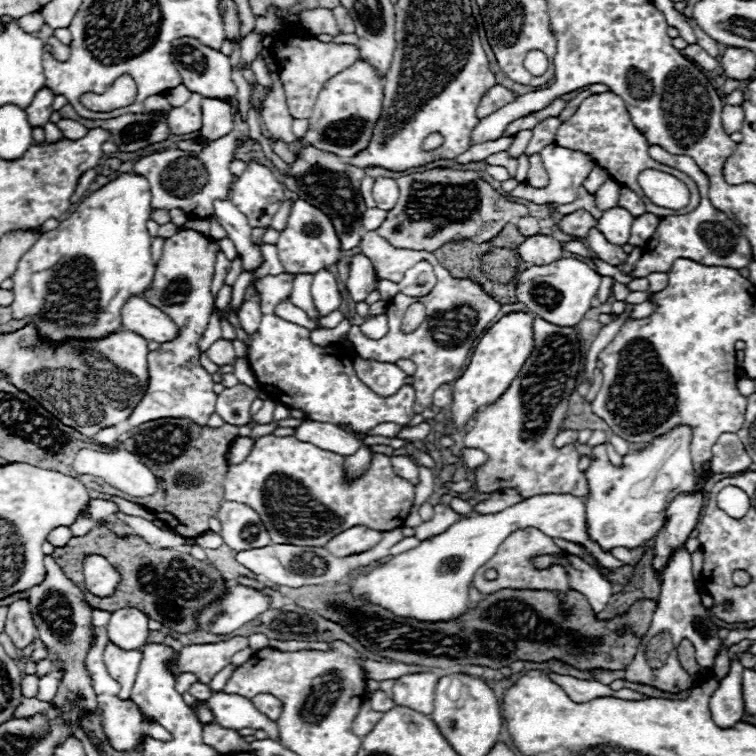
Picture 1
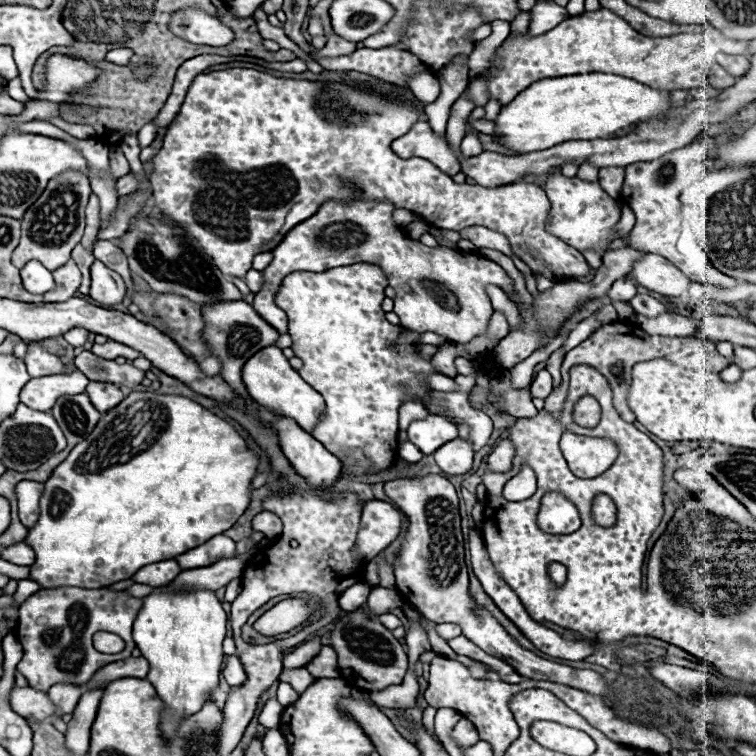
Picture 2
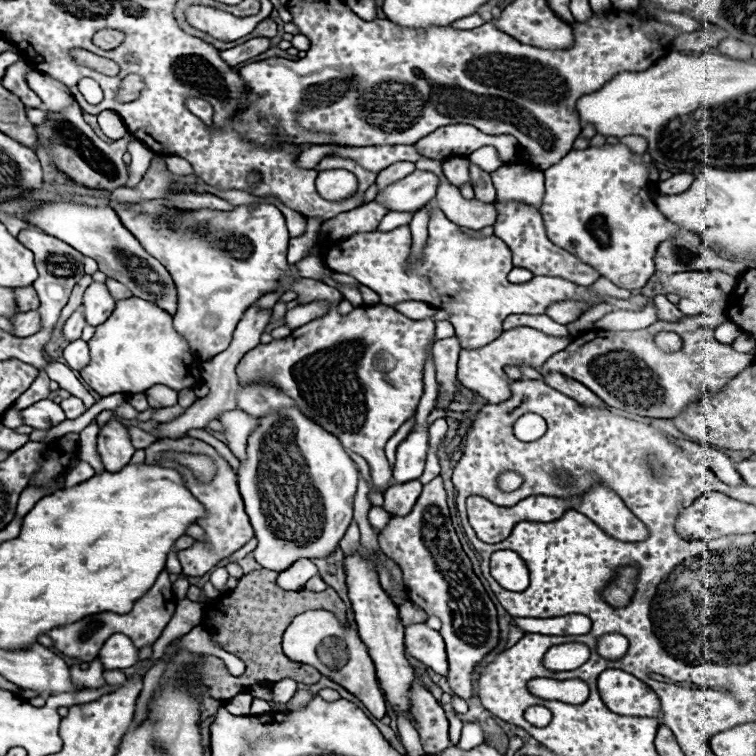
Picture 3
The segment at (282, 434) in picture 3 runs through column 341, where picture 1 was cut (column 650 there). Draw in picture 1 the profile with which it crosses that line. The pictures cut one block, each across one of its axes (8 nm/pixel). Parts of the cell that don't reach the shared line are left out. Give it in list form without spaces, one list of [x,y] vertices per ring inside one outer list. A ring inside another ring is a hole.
[[[676,426],[668,434],[654,438],[642,450],[630,452],[622,458],[622,466],[614,466],[606,456],[606,446],[592,448],[592,460],[588,470],[584,472],[588,478],[588,496],[586,496],[586,522],[588,522],[588,536],[596,542],[604,552],[612,552],[614,548],[622,546],[626,550],[644,546],[644,542],[652,540],[658,530],[662,528],[662,520],[666,518],[666,508],[674,500],[674,496],[682,492],[692,492],[696,488],[696,474],[690,456],[690,442],[692,442],[692,428],[690,426]]]

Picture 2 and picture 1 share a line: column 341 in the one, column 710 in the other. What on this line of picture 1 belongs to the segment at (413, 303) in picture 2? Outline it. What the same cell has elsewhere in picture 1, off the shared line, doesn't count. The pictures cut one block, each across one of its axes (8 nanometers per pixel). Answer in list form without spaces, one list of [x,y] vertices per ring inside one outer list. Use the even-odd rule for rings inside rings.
[[[650,146],[650,156],[660,164],[668,164],[676,170],[686,172],[696,182],[696,186],[700,190],[700,206],[692,214],[672,216],[672,218],[660,220],[652,240],[646,244],[642,258],[636,264],[636,270],[632,272],[632,276],[648,276],[652,272],[668,272],[672,268],[672,262],[676,262],[678,258],[688,258],[688,260],[700,262],[704,266],[728,266],[728,268],[736,268],[736,270],[746,268],[752,262],[750,244],[748,244],[746,236],[742,234],[742,230],[738,228],[738,224],[710,204],[708,176],[704,172],[698,172],[698,166],[690,156],[670,154],[660,146]]]

